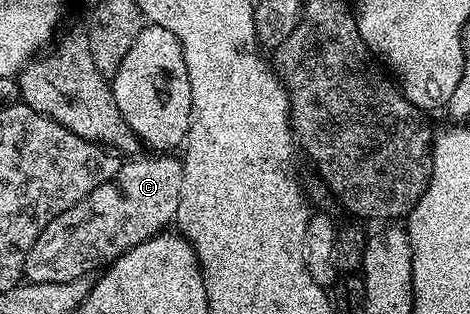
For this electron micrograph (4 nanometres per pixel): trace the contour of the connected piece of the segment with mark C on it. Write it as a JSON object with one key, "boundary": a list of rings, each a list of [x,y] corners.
{"boundary":[[[154,156],[146,160],[123,163],[115,176],[102,183],[92,192],[70,207],[64,214],[58,215],[44,228],[35,246],[25,260],[23,275],[37,284],[70,282],[82,276],[91,275],[94,268],[103,262],[109,263],[122,256],[132,246],[139,245],[149,237],[157,236],[173,223],[176,206],[179,205],[180,183],[183,181],[181,161],[172,156]]]}

